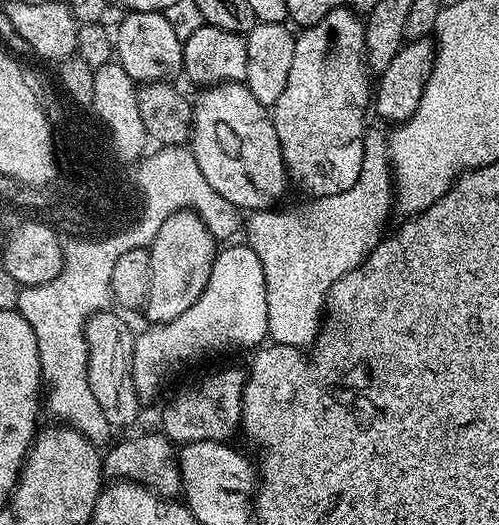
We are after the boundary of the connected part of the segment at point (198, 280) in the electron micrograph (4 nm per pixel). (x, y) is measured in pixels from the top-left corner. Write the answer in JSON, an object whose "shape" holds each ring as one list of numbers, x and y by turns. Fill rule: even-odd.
{"shape":[[177,211,163,221,163,226,159,228,159,233,155,233,147,250,151,257,151,289,147,293,143,314,153,325,175,321,179,313,187,313,187,309,199,301,211,277,218,244,197,214,193,211]]}

